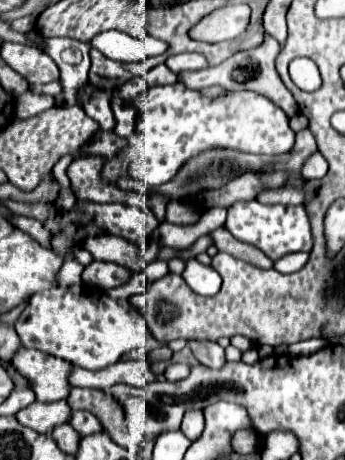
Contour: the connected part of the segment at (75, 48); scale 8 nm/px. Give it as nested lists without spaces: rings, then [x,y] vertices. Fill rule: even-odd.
[[[38,33],[28,35],[28,39],[44,41],[46,53],[56,61],[60,67],[60,85],[62,93],[55,97],[56,106],[73,106],[77,103],[76,95],[80,87],[88,83],[88,69],[90,69],[90,47],[86,43],[80,43],[76,39],[46,39]]]

